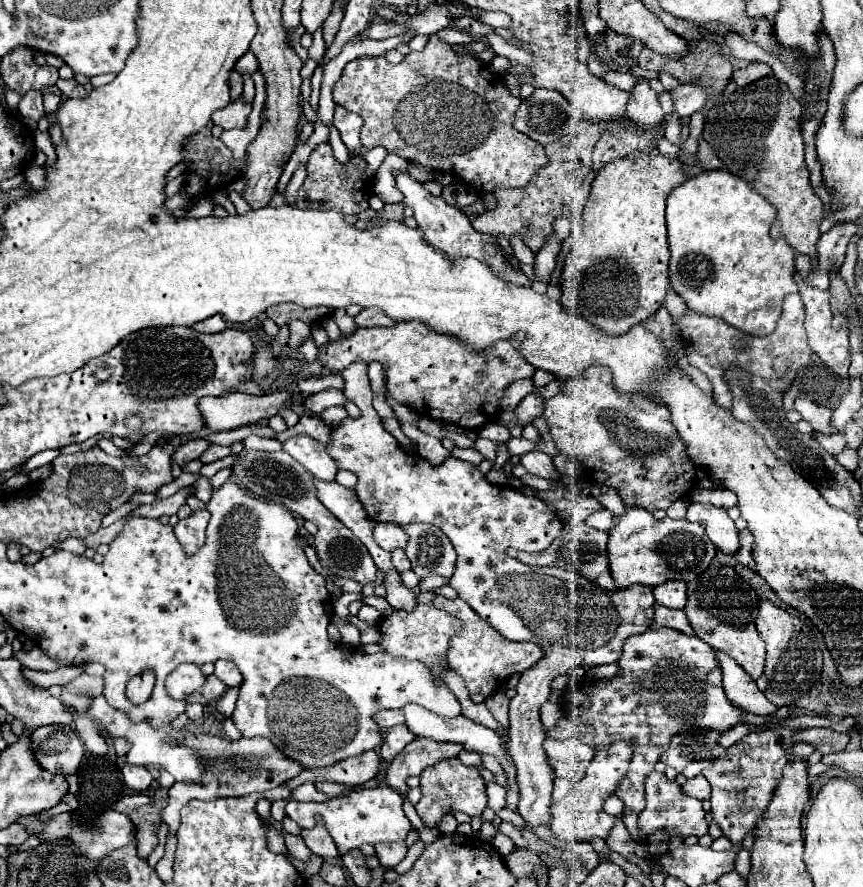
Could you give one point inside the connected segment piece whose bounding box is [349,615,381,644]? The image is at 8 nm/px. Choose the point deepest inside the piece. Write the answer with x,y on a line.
369,634

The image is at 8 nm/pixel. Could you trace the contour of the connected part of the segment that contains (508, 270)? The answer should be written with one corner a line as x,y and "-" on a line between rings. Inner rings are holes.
399,173
395,179
397,179
397,189
405,195
405,205
409,205
415,211
413,217
417,219
417,225
423,231
423,235
431,247
445,253
449,259
473,257
481,263
487,263
487,267
495,269
495,273
499,273
499,277
503,277
505,281
511,281
515,285
523,285
523,287
531,287
531,279
521,269
513,269
513,265
505,259
503,249
499,247
497,239
475,231
469,217
463,211
449,207
441,197
433,197
431,193
427,193
423,189
423,185
419,181
415,181
409,173

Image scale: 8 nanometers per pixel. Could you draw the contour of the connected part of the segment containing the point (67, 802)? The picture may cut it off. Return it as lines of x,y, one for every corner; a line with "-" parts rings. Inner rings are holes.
67,793
67,797
63,799
61,805
57,805
55,809
49,809
49,811
43,811
43,815
57,815
57,813
63,813
63,811
71,811
77,809
79,800
75,795

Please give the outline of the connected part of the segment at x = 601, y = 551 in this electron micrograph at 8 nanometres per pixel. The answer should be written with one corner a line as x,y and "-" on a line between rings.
565,523
563,533
549,545
549,549
545,549
541,553
509,551
509,555
517,557
519,561
525,561
527,565
549,565
549,567
561,567
561,569
575,571
575,573
583,575
585,579
597,583
601,589
613,591
615,583
613,583
611,573
609,573
609,561
607,561
607,551
605,551
607,539
609,539
609,533
597,531
585,523

